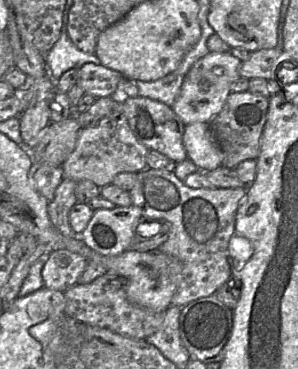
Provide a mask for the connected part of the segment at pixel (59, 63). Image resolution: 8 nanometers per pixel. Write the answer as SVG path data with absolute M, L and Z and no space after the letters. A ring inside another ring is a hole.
M63 16L61 34L58 41L45 55L48 74L57 81L69 69L80 68L84 64L101 64L95 54L88 54L78 49L67 33L68 17Z

